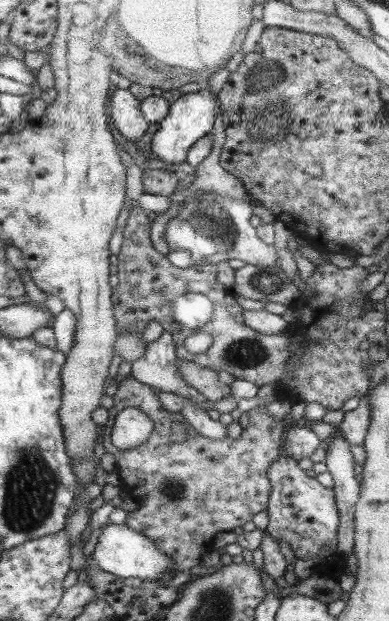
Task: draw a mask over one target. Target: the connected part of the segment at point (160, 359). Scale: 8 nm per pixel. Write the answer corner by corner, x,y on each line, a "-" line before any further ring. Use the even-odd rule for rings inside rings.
162,331
160,336
156,338
156,340
146,343
143,353
136,359
131,362
131,375
142,384
149,386
150,388
156,388
156,390
160,390
160,392
172,392
172,394
176,394
176,396
181,396
183,398
188,398
190,401
194,402
202,402
202,401
210,401
205,400
204,396
200,394
194,387
191,387
182,377
181,374
177,371
177,356
175,353
175,346
172,342
172,337
168,331

